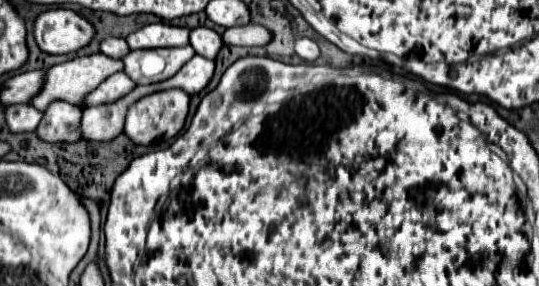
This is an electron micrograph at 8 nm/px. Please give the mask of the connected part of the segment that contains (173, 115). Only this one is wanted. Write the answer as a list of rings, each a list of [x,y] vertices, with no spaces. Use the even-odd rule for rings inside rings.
[[[167,89],[145,95],[129,107],[125,117],[125,135],[139,145],[149,145],[155,139],[171,139],[183,129],[187,111],[189,111],[189,95],[181,89]]]

